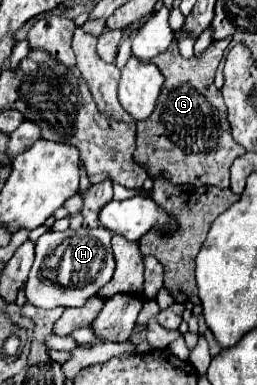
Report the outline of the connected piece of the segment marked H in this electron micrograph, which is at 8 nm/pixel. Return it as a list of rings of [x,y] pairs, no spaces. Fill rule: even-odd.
[[[103,227],[47,231],[45,235],[41,235],[35,245],[35,263],[25,285],[29,303],[41,309],[81,307],[113,277],[115,259],[111,253],[111,235],[113,233]]]

